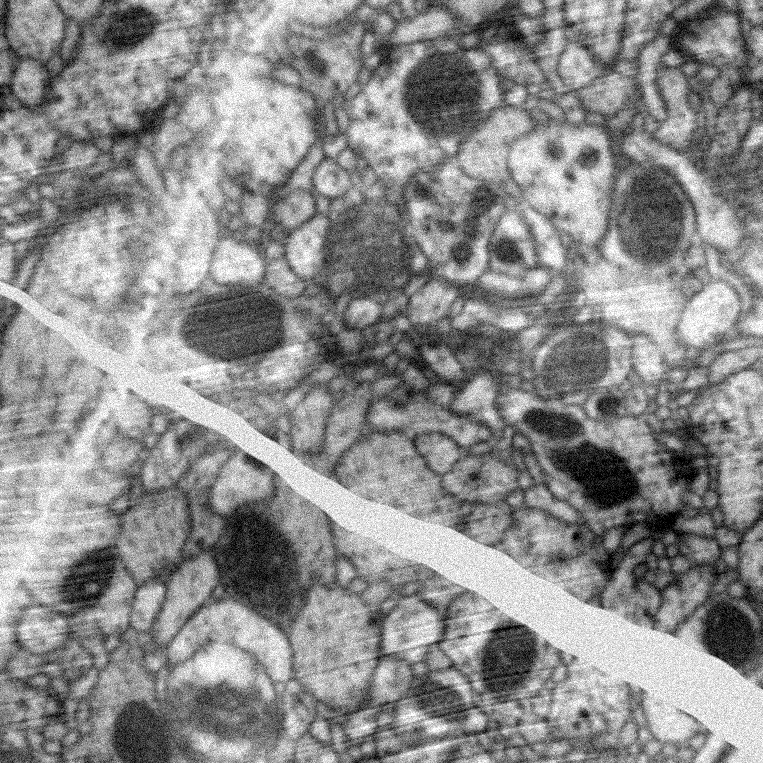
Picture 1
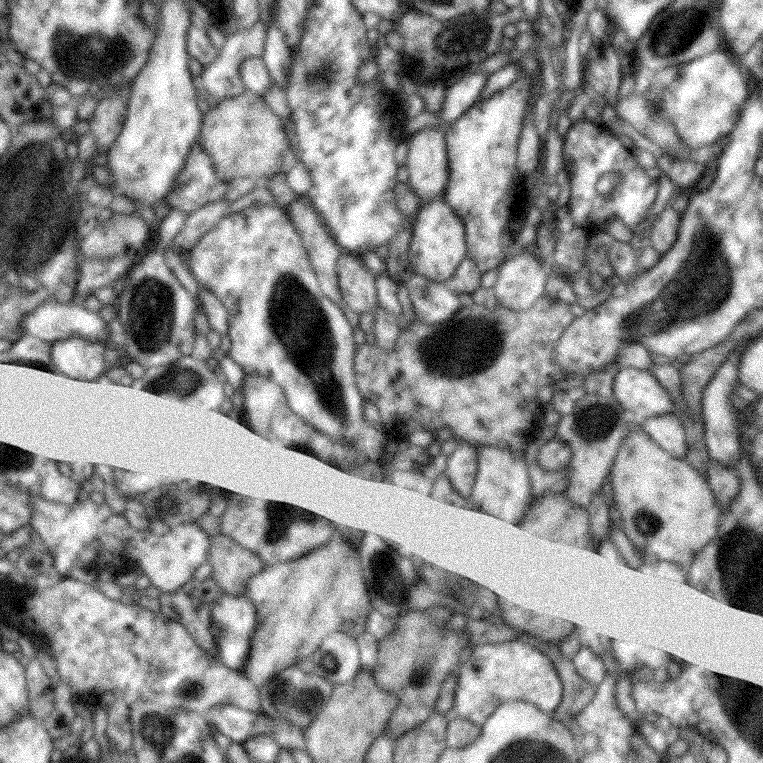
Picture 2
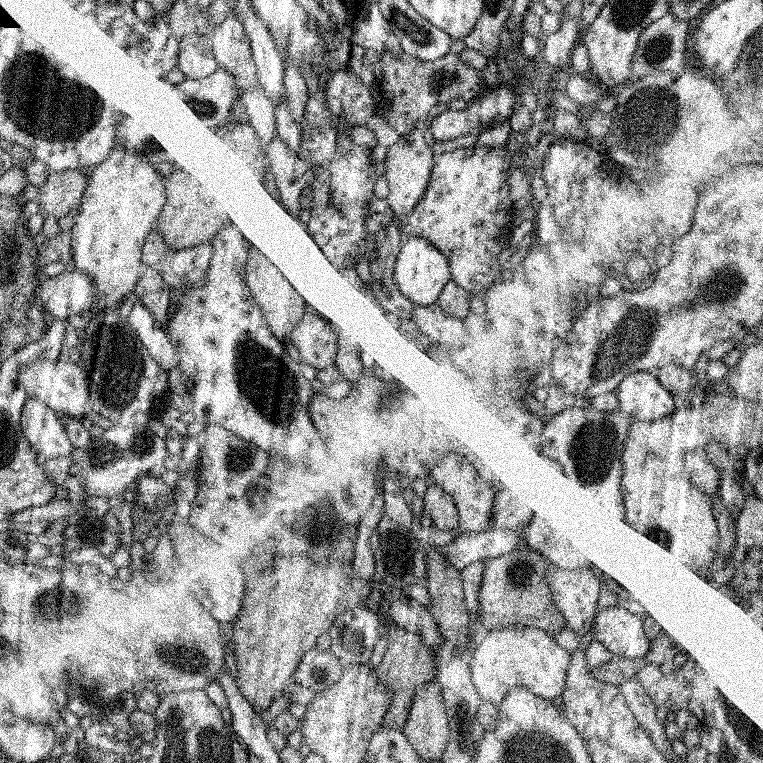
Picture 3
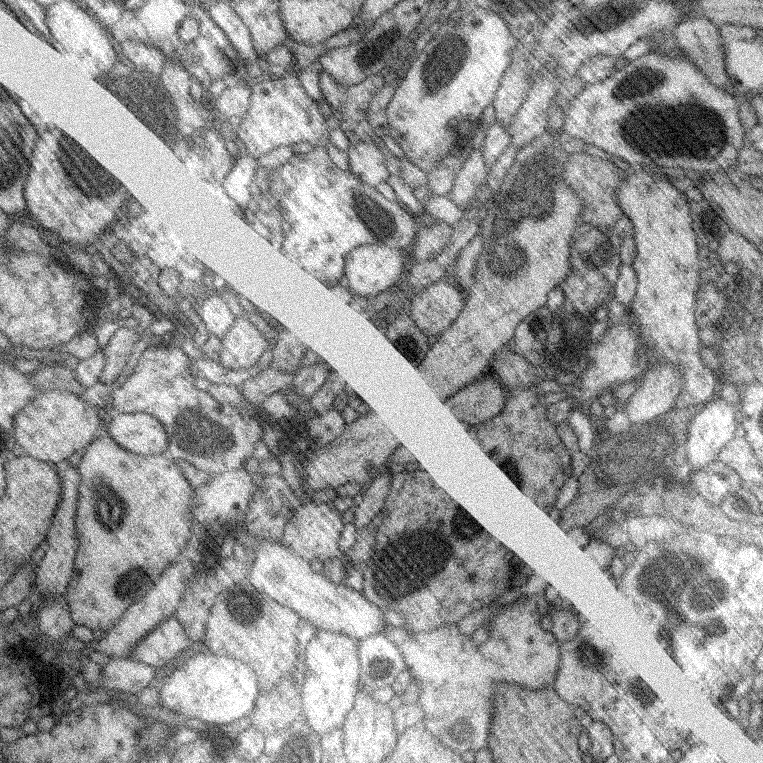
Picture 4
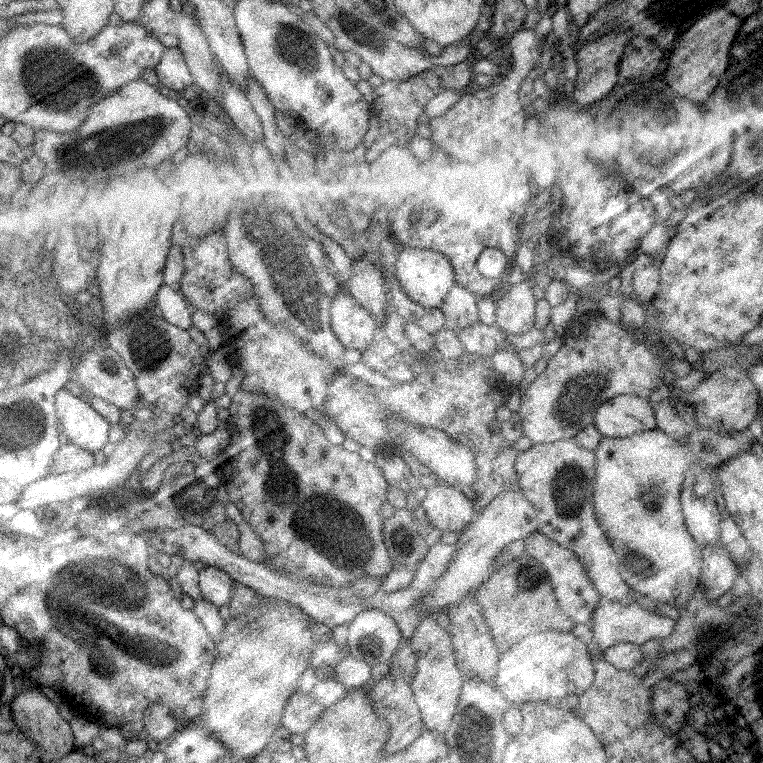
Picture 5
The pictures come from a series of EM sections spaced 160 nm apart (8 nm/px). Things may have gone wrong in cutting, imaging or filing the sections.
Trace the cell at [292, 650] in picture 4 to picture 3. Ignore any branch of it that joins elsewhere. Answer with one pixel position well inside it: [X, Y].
[515, 593]

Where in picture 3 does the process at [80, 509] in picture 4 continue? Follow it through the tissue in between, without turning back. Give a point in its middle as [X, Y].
[674, 523]

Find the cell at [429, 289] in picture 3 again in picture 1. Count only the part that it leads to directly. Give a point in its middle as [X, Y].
[303, 250]

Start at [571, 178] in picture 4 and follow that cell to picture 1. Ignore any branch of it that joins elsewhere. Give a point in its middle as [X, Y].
[482, 158]

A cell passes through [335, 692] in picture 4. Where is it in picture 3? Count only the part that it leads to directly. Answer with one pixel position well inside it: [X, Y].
[428, 729]

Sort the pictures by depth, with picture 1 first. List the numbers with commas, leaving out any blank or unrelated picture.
1, 2, 3, 5, 4

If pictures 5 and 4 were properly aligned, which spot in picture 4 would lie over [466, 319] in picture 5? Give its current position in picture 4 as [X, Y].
[289, 341]

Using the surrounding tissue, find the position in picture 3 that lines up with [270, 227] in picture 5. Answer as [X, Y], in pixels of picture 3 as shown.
[234, 254]

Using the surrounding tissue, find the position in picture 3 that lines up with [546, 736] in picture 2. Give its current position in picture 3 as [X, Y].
[550, 713]

